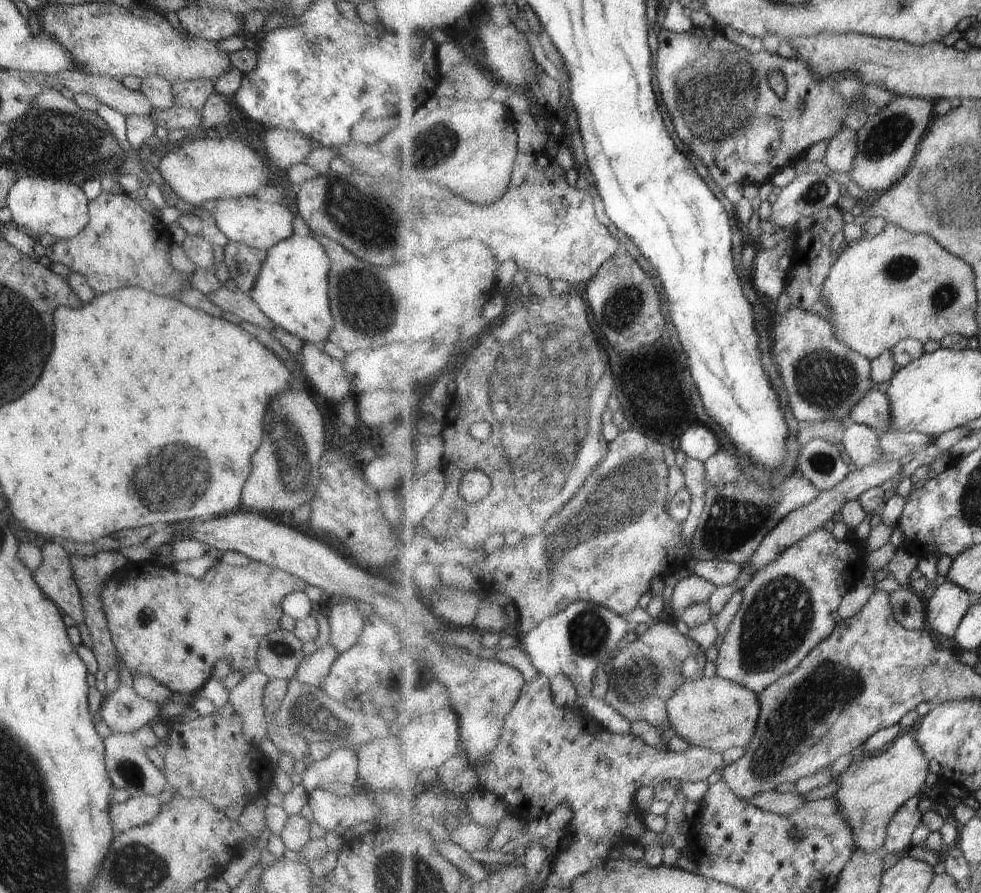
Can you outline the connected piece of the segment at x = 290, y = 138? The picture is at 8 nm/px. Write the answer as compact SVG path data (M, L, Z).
M281 129L264 130L262 145L267 158L280 169L302 163L314 146L307 137Z

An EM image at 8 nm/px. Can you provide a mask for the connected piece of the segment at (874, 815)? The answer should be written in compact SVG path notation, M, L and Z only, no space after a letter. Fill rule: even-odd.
M916 725L895 739L889 747L881 752L866 753L861 761L851 762L849 768L843 771L835 780L838 789L833 798L838 802L842 815L852 827L857 848L874 851L883 848L888 837L888 826L892 823L897 811L913 797L917 797L923 786L933 780L930 764L922 748L917 744L915 736Z

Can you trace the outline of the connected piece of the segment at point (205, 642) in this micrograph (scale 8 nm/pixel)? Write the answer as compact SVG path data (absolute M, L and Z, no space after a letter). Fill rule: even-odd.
M150 559L123 565L104 584L100 595L110 639L128 671L133 676L135 673L152 676L172 693L189 695L195 694L212 676L212 668L218 660L227 661L229 668L241 675L257 670L260 639L278 629L283 597L290 592L303 591L306 585L292 574L253 559L238 567L214 561L200 577L178 573Z

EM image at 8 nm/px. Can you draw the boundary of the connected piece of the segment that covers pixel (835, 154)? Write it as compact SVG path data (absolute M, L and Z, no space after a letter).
M847 126L828 142L823 162L833 171L849 177L854 167L857 151L858 132Z

